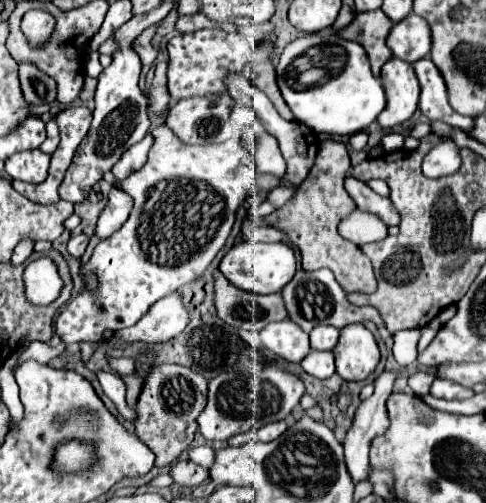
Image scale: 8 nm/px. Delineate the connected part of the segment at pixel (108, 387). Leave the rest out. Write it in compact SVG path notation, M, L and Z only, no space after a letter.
M99 371L99 373L97 373L97 379L99 379L101 387L103 387L103 393L115 403L117 411L119 411L127 421L133 423L135 411L125 403L125 383L123 383L123 379L121 379L117 373L111 373L111 371Z

